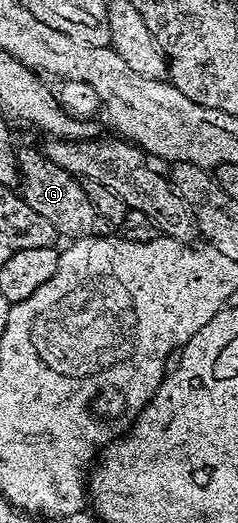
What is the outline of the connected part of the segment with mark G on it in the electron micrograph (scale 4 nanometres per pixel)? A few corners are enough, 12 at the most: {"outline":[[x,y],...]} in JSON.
{"outline":[[20,147],[19,190],[65,240],[107,235],[85,184]]}

